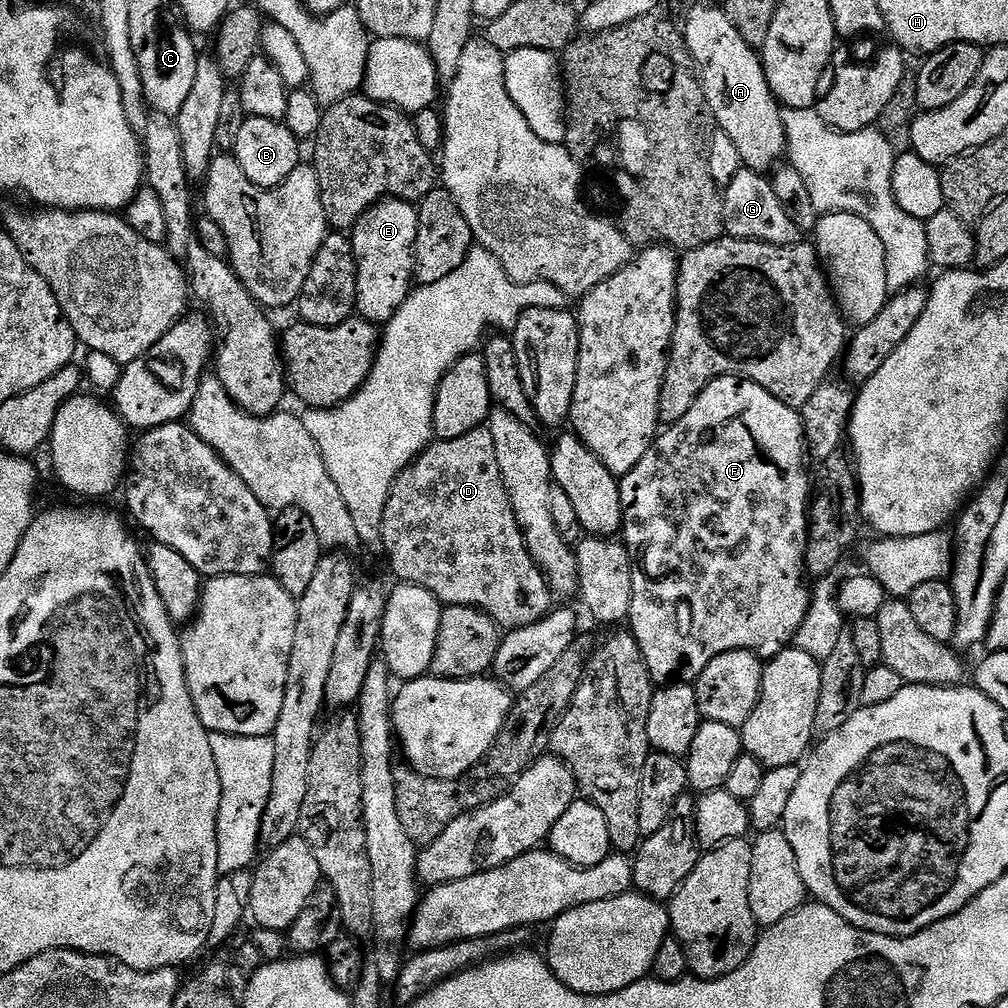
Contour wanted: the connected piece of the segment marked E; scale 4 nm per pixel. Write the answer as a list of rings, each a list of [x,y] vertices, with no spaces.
[[[381,200],[350,230],[350,247],[356,258],[358,290],[356,312],[359,319],[384,326],[398,314],[402,302],[414,290],[418,208],[406,200]]]

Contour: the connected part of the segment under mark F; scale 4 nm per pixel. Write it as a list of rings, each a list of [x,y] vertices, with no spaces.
[[[723,376],[710,382],[706,390],[698,394],[694,406],[686,410],[683,418],[667,425],[657,435],[650,450],[646,450],[642,462],[638,462],[638,466],[634,466],[634,470],[630,470],[630,474],[620,480],[624,515],[622,543],[628,549],[633,567],[633,601],[626,620],[628,624],[632,623],[632,637],[642,650],[642,658],[646,662],[648,673],[652,675],[653,685],[695,685],[702,670],[706,670],[706,666],[710,666],[710,662],[714,662],[718,654],[746,650],[761,658],[771,658],[795,641],[802,626],[802,618],[806,618],[806,610],[812,601],[804,566],[810,523],[810,472],[808,476],[804,460],[806,461],[804,423],[800,421],[799,411],[778,402],[774,394],[762,390],[762,386],[754,382],[740,376]]]

